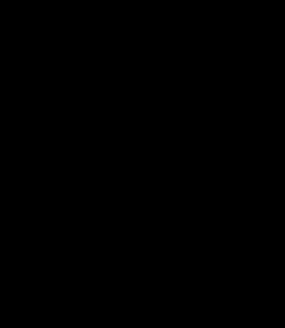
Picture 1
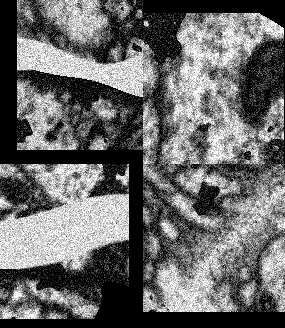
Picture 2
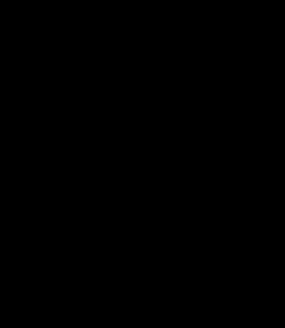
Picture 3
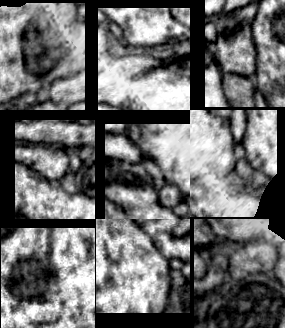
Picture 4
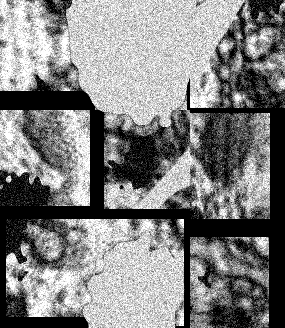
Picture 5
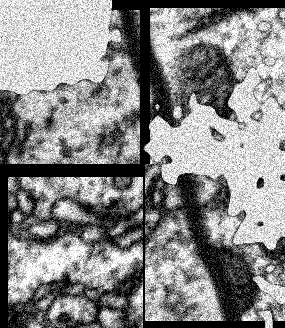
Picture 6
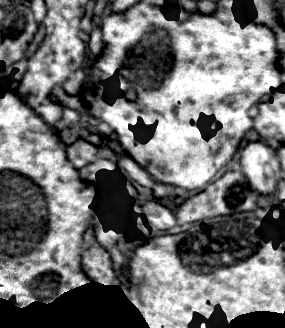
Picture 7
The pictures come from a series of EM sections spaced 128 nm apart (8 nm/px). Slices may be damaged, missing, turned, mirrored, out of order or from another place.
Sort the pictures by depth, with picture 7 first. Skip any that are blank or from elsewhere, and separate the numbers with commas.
7, 6, 5, 4, 2

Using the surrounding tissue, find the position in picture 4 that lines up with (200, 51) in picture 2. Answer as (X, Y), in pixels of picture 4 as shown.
(135, 278)

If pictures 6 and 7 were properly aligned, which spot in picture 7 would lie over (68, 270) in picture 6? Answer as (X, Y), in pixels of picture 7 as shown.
(60, 37)

